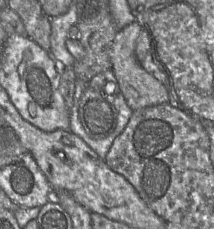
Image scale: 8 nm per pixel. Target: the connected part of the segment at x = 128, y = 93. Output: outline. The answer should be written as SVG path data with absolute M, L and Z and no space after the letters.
M136 21L120 29L112 42L109 55L111 69L117 79L120 94L133 111L166 104L169 101L167 85L161 83L153 75L145 71L136 59L136 39L141 31L142 26Z

